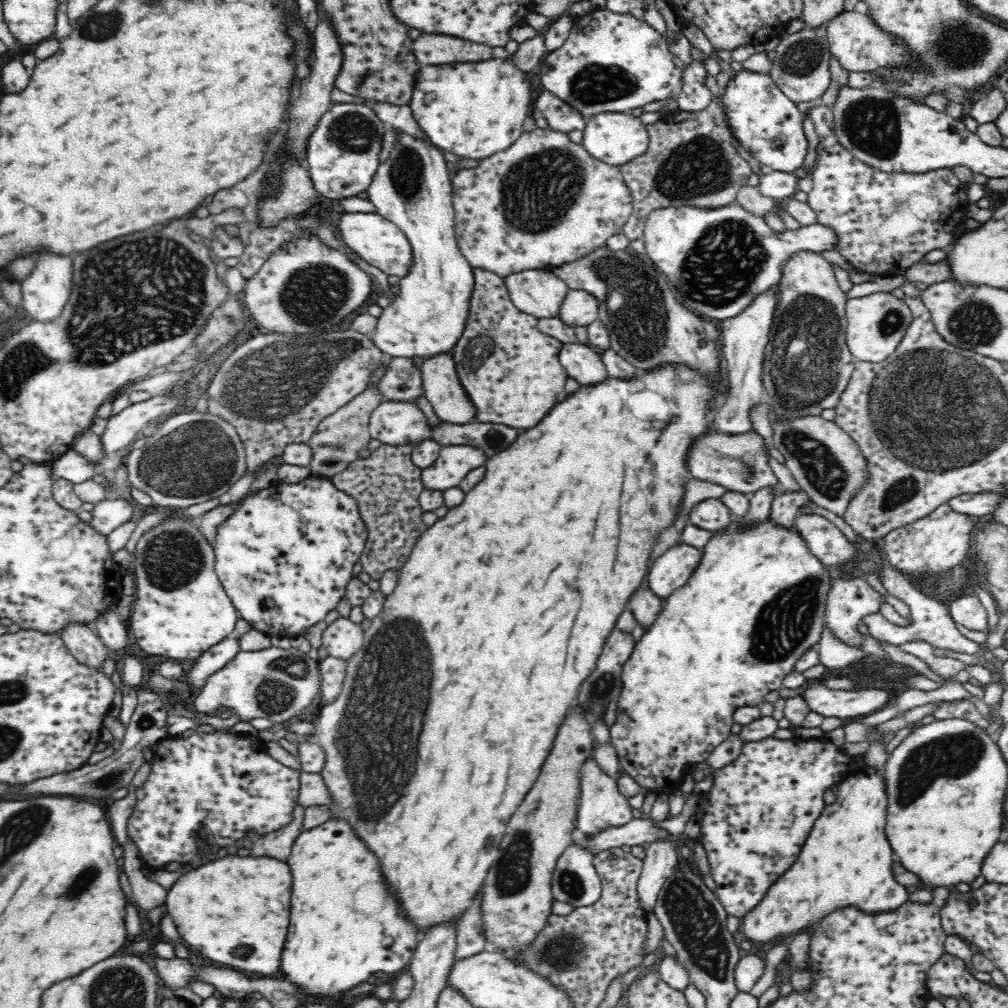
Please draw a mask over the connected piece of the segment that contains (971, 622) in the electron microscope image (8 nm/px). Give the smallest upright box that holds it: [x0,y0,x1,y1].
[948,594,988,630]

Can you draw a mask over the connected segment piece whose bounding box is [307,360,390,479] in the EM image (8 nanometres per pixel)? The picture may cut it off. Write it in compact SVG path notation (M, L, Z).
M388 360L380 363L371 372L366 388L360 394L357 394L346 406L342 406L340 410L337 410L336 414L332 414L332 416L328 416L323 421L320 421L319 425L314 429L307 443L312 457L309 466L311 476L331 479L346 469L352 461L358 459L357 454L360 454L360 450L367 448L368 442L371 440L369 431L370 416L372 416L372 412L380 404L389 401L388 397L382 393L382 389L378 387L380 380L386 376L388 368L390 368Z

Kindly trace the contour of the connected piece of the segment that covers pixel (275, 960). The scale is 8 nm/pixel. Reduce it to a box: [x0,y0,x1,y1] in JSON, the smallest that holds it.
[166,854,292,974]

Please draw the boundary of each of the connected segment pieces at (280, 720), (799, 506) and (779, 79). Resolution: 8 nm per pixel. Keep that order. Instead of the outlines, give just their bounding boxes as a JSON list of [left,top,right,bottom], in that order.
[[186,647,321,724],[769,489,813,527],[770,28,831,103]]

